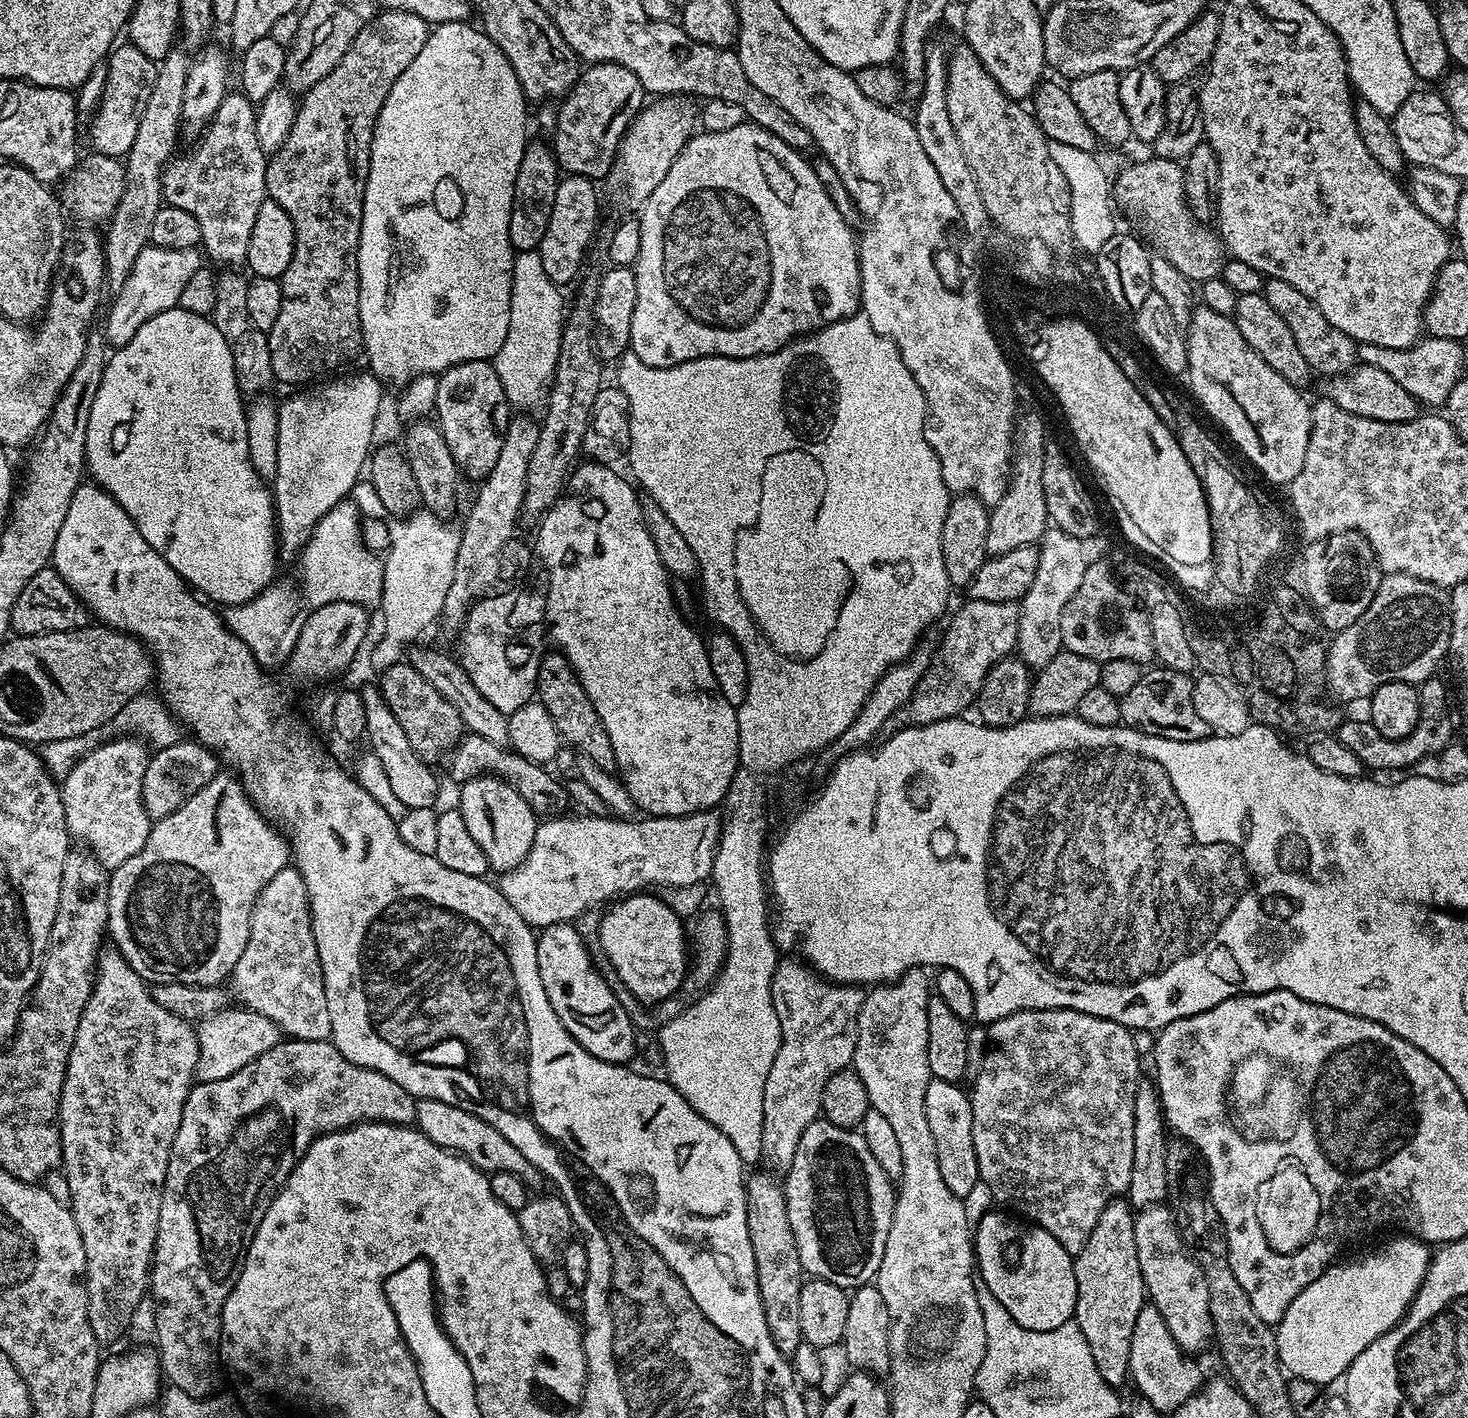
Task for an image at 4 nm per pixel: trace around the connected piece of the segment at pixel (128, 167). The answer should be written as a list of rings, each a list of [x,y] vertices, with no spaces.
[[[173,46],[166,58],[156,61],[154,90],[150,90],[146,110],[142,110],[142,122],[138,122],[138,135],[134,138],[134,146],[130,146],[127,156],[122,160],[126,174],[122,202],[118,202],[112,219],[107,221],[108,233],[105,231],[102,236],[104,278],[109,293],[120,292],[126,278],[130,278],[130,270],[134,270],[138,254],[142,254],[142,250],[152,243],[154,214],[158,214],[158,210],[165,207],[162,178],[164,168],[176,150],[176,139],[182,133],[180,115],[189,63],[189,53],[180,46]]]

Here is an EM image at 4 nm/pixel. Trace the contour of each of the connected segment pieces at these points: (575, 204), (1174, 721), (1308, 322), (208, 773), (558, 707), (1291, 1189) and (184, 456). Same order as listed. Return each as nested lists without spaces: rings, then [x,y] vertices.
[[[565,175],[556,185],[554,206],[550,210],[550,226],[546,226],[546,234],[538,251],[542,258],[542,270],[546,270],[552,283],[557,286],[565,286],[564,284],[570,283],[572,279],[575,281],[581,275],[580,267],[584,264],[584,255],[592,242],[596,218],[600,214],[596,188],[597,185],[584,176]]]
[[[1155,666],[1145,671],[1138,678],[1138,683],[1130,690],[1130,694],[1120,697],[1120,718],[1125,728],[1133,728],[1136,732],[1150,734],[1158,738],[1171,740],[1207,740],[1210,729],[1202,718],[1198,718],[1198,710],[1194,710],[1193,677],[1186,672],[1175,672],[1163,666]]]
[[[1268,278],[1263,281],[1262,294],[1266,302],[1274,306],[1282,322],[1286,322],[1290,334],[1294,334],[1294,342],[1299,352],[1302,353],[1302,358],[1306,358],[1308,367],[1313,373],[1321,372],[1321,377],[1324,378],[1343,376],[1357,367],[1358,345],[1356,341],[1342,334],[1338,326],[1330,326],[1330,322],[1326,322],[1326,314],[1322,314],[1322,310],[1318,310],[1318,306],[1314,306],[1314,302],[1310,302],[1310,298],[1302,294],[1302,290],[1290,286],[1290,282]]]
[[[181,738],[174,746],[166,746],[166,750],[153,751],[148,757],[146,774],[142,778],[142,802],[146,806],[146,814],[154,822],[174,814],[174,810],[198,794],[202,786],[216,776],[217,771],[216,753],[192,738]]]
[[[549,651],[541,659],[535,672],[535,695],[538,697],[540,705],[546,710],[546,714],[550,714],[561,741],[567,747],[569,744],[570,747],[577,748],[575,751],[581,756],[590,758],[590,762],[594,762],[594,766],[600,766],[606,772],[615,773],[614,746],[610,746],[610,738],[602,726],[602,718],[598,718],[598,710],[594,710],[582,682],[576,677],[576,671],[572,669],[563,652]]]
[[[1288,1158],[1280,1162],[1270,1178],[1256,1182],[1256,1188],[1252,1192],[1252,1212],[1270,1252],[1286,1258],[1306,1252],[1302,1244],[1306,1244],[1312,1236],[1320,1214],[1320,1192],[1312,1174],[1298,1160]]]
[[[174,307],[150,318],[130,338],[130,342],[119,345],[109,355],[108,365],[102,374],[102,386],[98,386],[98,394],[94,398],[94,406],[90,406],[90,426],[86,426],[86,472],[95,483],[105,488],[113,498],[130,514],[134,526],[138,526],[138,534],[170,562],[170,566],[191,586],[201,597],[207,598],[213,605],[231,606],[245,604],[255,596],[261,595],[264,588],[272,580],[278,561],[278,537],[276,535],[276,506],[272,502],[272,489],[255,472],[251,465],[250,451],[247,446],[247,414],[246,400],[242,395],[235,374],[235,362],[231,356],[222,333],[215,322],[207,316],[199,316],[182,307]]]

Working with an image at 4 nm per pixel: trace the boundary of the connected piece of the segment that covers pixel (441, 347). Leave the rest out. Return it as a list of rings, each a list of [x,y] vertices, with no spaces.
[[[450,22],[449,24],[435,25],[429,31],[426,38],[426,46],[422,46],[422,51],[418,53],[418,58],[414,58],[414,62],[410,62],[410,66],[406,66],[406,70],[402,70],[398,82],[394,82],[394,86],[378,114],[376,125],[374,126],[374,134],[372,135],[370,166],[368,167],[364,205],[362,206],[362,230],[360,231],[360,245],[358,246],[358,314],[362,322],[362,334],[364,335],[363,351],[366,356],[368,352],[369,365],[367,364],[367,367],[372,375],[380,381],[381,385],[388,386],[388,384],[393,384],[393,389],[396,390],[410,383],[415,376],[439,374],[450,366],[461,364],[462,362],[491,361],[495,357],[496,351],[502,346],[502,342],[506,342],[506,330],[510,326],[510,290],[512,289],[512,261],[514,259],[514,249],[510,242],[510,210],[512,209],[512,199],[514,198],[514,182],[518,178],[518,165],[522,162],[524,147],[530,142],[530,136],[528,136],[528,107],[530,107],[530,104],[524,95],[518,78],[514,74],[514,70],[510,66],[510,62],[506,58],[506,54],[502,54],[502,50],[498,50],[498,46],[494,46],[492,39],[483,30],[476,26],[471,28],[470,25],[471,23],[468,22],[463,24]]]

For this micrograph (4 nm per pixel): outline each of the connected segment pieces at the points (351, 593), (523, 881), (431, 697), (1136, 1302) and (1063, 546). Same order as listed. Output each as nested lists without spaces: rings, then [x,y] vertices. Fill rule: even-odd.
[[[346,499],[338,506],[331,508],[314,526],[310,538],[298,553],[300,600],[305,604],[305,609],[330,606],[330,602],[354,602],[369,610],[375,609],[379,605],[384,589],[384,562],[377,553],[364,547],[360,533],[361,523],[362,517],[359,510],[352,504],[351,499]]]
[[[709,810],[706,812],[696,812],[692,816],[648,816],[647,818],[632,819],[613,818],[608,814],[603,816],[585,814],[568,816],[569,814],[561,814],[555,818],[545,819],[543,822],[537,823],[536,833],[534,834],[534,846],[530,846],[530,854],[526,854],[526,858],[517,868],[505,872],[499,877],[499,890],[506,898],[506,902],[510,902],[510,906],[514,906],[514,910],[518,910],[518,914],[522,914],[524,921],[532,925],[533,929],[539,930],[551,924],[576,922],[576,919],[578,919],[591,904],[605,903],[604,905],[607,905],[609,902],[623,897],[625,894],[636,894],[641,890],[651,889],[648,888],[651,884],[656,884],[655,886],[690,886],[691,884],[704,884],[712,875],[714,854],[716,853],[716,847],[720,845],[722,820],[719,815],[715,816],[716,814],[715,811]]]
[[[406,662],[383,669],[379,676],[378,687],[386,706],[390,706],[390,714],[398,718],[410,746],[414,746],[420,759],[433,762],[439,756],[447,757],[466,732],[462,718],[458,718],[458,710],[454,710],[454,706],[450,706],[450,702],[446,702],[446,698],[442,698],[442,694],[438,694],[438,690],[434,690],[426,678],[422,678],[422,674],[418,674],[418,670]]]
[[[1117,1198],[1110,1201],[1106,1210],[1090,1230],[1090,1239],[1086,1246],[1074,1258],[1076,1269],[1076,1314],[1074,1323],[1082,1330],[1082,1338],[1090,1346],[1090,1354],[1094,1354],[1094,1366],[1098,1366],[1098,1374],[1107,1384],[1120,1386],[1123,1380],[1129,1379],[1130,1338],[1134,1335],[1134,1322],[1138,1319],[1138,1310],[1146,1302],[1144,1283],[1142,1282],[1142,1266],[1138,1266],[1138,1246],[1134,1246],[1134,1209],[1127,1199]]]
[[[1049,527],[1038,542],[1040,553],[1038,554],[1038,570],[1034,570],[1034,582],[1030,590],[1018,601],[1020,605],[1020,618],[1018,620],[1018,638],[1016,639],[1015,655],[1028,665],[1029,669],[1038,670],[1050,662],[1064,648],[1062,642],[1062,610],[1066,610],[1066,602],[1078,594],[1078,586],[1082,586],[1082,574],[1086,574],[1090,557],[1086,549],[1085,541],[1066,534],[1061,528]]]

